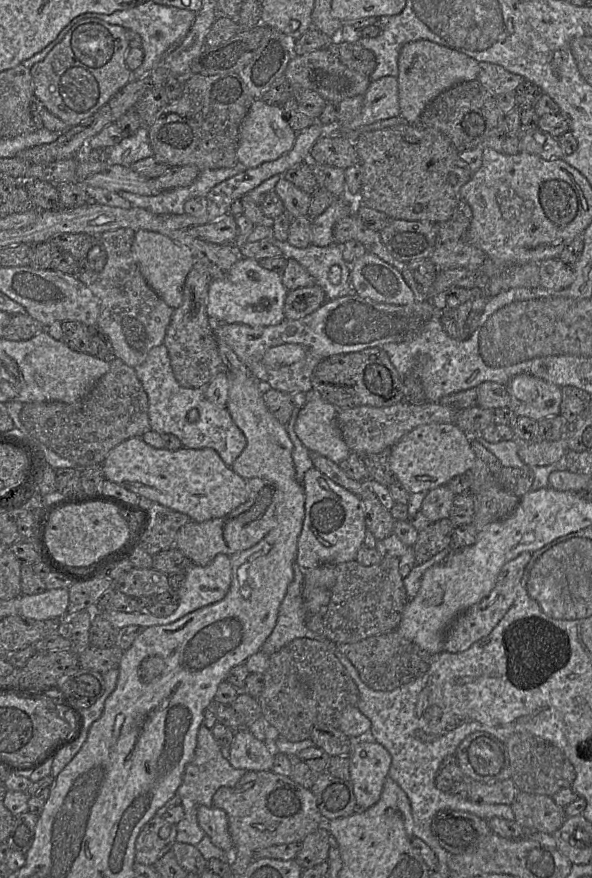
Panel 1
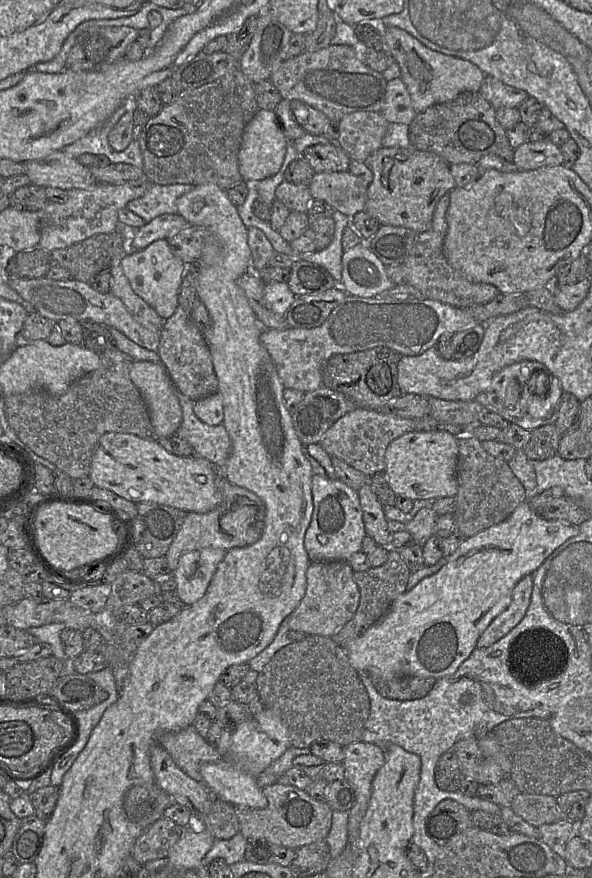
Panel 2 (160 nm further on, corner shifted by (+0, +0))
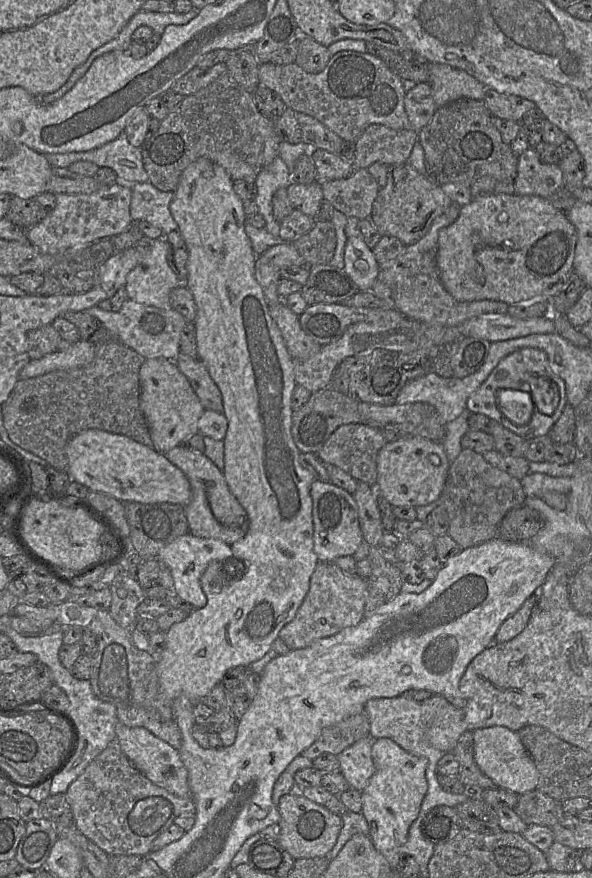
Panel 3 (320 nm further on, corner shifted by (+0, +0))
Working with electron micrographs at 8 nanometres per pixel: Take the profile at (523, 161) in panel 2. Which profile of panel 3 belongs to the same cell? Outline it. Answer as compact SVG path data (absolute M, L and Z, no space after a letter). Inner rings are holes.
M529 147L518 155L514 186L517 195L551 198L563 188L564 178L559 165L543 163L538 153Z

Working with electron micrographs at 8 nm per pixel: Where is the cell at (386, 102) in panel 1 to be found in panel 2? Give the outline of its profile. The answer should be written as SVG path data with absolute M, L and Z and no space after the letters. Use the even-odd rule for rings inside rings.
M400 78L387 82L385 102L380 113L389 123L407 125L417 115L406 85Z

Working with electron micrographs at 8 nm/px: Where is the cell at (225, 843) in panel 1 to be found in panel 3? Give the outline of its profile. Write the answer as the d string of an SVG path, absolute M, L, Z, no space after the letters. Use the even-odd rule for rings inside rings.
M119 721L115 727L115 734L121 751L145 777L157 786L179 797L191 797L191 790L188 784L188 771L176 748L156 737L145 728L128 727Z

